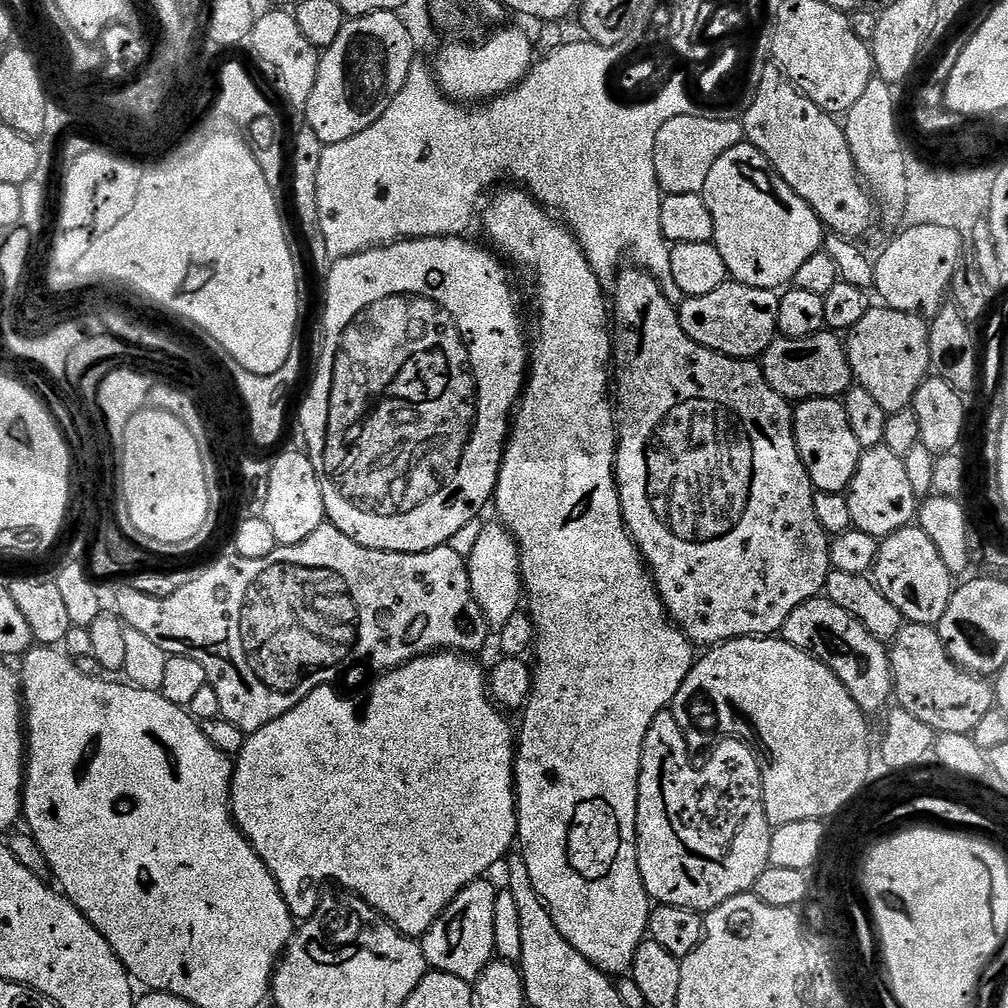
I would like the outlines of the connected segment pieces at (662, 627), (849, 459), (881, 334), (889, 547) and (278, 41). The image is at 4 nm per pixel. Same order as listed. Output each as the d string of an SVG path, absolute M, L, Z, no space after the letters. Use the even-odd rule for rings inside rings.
M504 186L495 193L496 197L488 204L488 213L484 216L484 232L489 236L491 247L505 261L511 262L513 265L521 264L524 268L529 268L530 271L536 275L536 340L531 341L530 344L530 371L526 377L526 383L522 393L522 399L519 401L518 407L514 413L514 419L510 425L510 435L508 444L504 447L504 461L500 467L498 474L498 482L496 483L496 494L494 497L494 508L496 504L496 512L499 523L504 526L511 533L513 539L520 549L520 574L523 580L523 591L526 593L526 608L532 617L532 623L536 625L536 642L534 645L534 657L536 656L536 664L534 660L534 671L532 674L532 695L528 697L523 709L524 721L518 724L518 743L516 746L516 813L518 814L518 848L522 853L524 861L526 862L526 870L530 870L530 882L534 882L534 890L538 890L538 894L544 899L544 905L550 910L550 918L554 918L554 926L558 926L558 934L562 934L562 938L566 938L566 942L570 942L570 946L574 946L574 950L578 950L578 954L582 954L582 958L586 958L586 962L590 962L599 972L604 972L607 976L613 978L623 977L625 974L631 973L632 963L634 962L634 954L638 950L638 946L643 944L648 936L648 914L650 911L650 897L648 892L644 889L642 882L642 874L638 870L638 854L636 853L636 807L638 806L638 782L640 781L640 759L642 758L642 750L646 742L646 730L650 730L650 722L654 722L654 718L658 713L665 711L671 705L672 699L678 694L678 690L682 686L682 682L686 682L686 678L690 674L694 663L694 645L688 639L682 629L676 627L673 619L669 616L668 611L664 609L664 603L660 597L660 591L656 589L656 582L652 578L652 573L648 571L644 557L640 555L640 549L637 548L636 543L632 541L632 536L625 529L624 519L622 518L622 510L620 509L620 495L616 489L616 446L618 443L618 421L614 411L614 400L610 395L610 365L614 360L614 340L610 335L610 304L604 301L604 288L605 285L596 277L594 270L590 266L590 262L586 258L586 254L582 250L582 246L576 241L576 235L569 230L568 225L561 222L549 209L536 201L536 197L531 192L525 190L520 186Z
M836 398L799 401L794 408L792 429L796 435L798 454L806 466L806 474L810 474L813 489L816 492L847 493L858 470L862 449L858 446L858 438L854 438L850 431L843 403Z
M874 306L847 333L848 361L855 383L870 390L870 395L888 413L900 412L911 405L922 382L929 379L932 368L929 321L893 308Z
M918 526L903 528L880 540L874 583L886 598L890 598L890 602L894 602L894 606L898 606L905 621L913 624L939 625L954 591L954 578L950 570L946 570L938 546L934 546Z
M291 11L268 12L257 15L256 25L252 28L250 45L252 52L260 59L264 72L276 83L280 96L296 110L303 109L310 98L310 90L314 90L314 82L318 78L318 66L321 53L298 30L298 22Z

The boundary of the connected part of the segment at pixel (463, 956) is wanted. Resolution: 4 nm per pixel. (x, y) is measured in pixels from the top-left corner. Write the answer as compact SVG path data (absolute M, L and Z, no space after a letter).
M481 878L474 881L470 886L463 888L454 898L454 902L450 902L450 906L446 906L446 910L437 918L434 926L430 926L430 930L422 938L424 957L429 969L454 974L454 978L462 978L469 982L479 980L481 974L488 969L488 965L492 963L496 956L494 906L496 905L496 893L498 891L497 885L492 885L490 881L491 879Z

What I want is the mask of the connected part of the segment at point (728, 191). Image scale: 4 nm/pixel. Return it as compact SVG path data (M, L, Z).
M750 143L726 150L714 162L702 195L710 206L710 218L714 218L712 243L735 283L783 289L795 281L798 269L825 247L826 229L818 214L786 186L778 170Z

